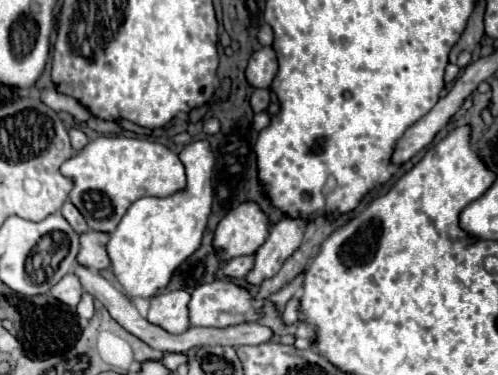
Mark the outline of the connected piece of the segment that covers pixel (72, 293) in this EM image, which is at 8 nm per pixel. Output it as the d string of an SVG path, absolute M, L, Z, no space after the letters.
M67 274L59 284L55 284L55 288L51 288L51 294L65 306L75 308L83 296L83 286L75 274Z

